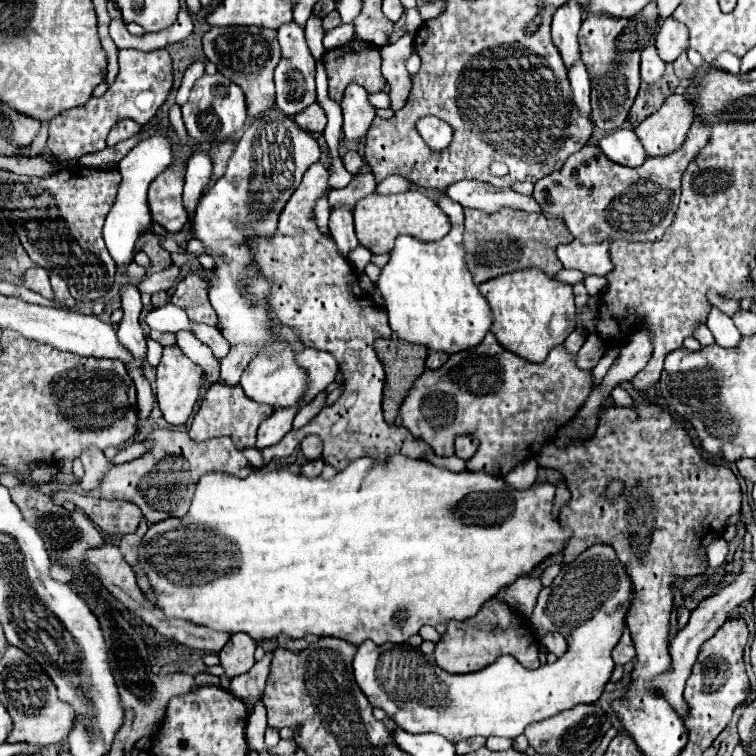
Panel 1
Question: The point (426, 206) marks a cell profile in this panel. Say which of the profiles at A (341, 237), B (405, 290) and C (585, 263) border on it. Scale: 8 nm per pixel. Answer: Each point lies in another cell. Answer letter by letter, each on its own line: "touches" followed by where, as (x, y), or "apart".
A: touches (354, 227)
B: touches (421, 239)
C: apart

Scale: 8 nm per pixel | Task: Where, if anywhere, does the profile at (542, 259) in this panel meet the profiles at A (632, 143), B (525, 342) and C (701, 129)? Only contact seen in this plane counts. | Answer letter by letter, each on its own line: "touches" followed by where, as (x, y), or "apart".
A: apart
B: touches (519, 269)
C: touches (560, 220)

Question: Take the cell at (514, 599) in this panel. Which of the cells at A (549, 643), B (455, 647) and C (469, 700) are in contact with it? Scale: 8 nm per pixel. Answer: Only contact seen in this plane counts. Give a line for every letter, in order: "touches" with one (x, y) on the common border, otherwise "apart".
A: apart
B: touches (511, 608)
C: touches (536, 601)

